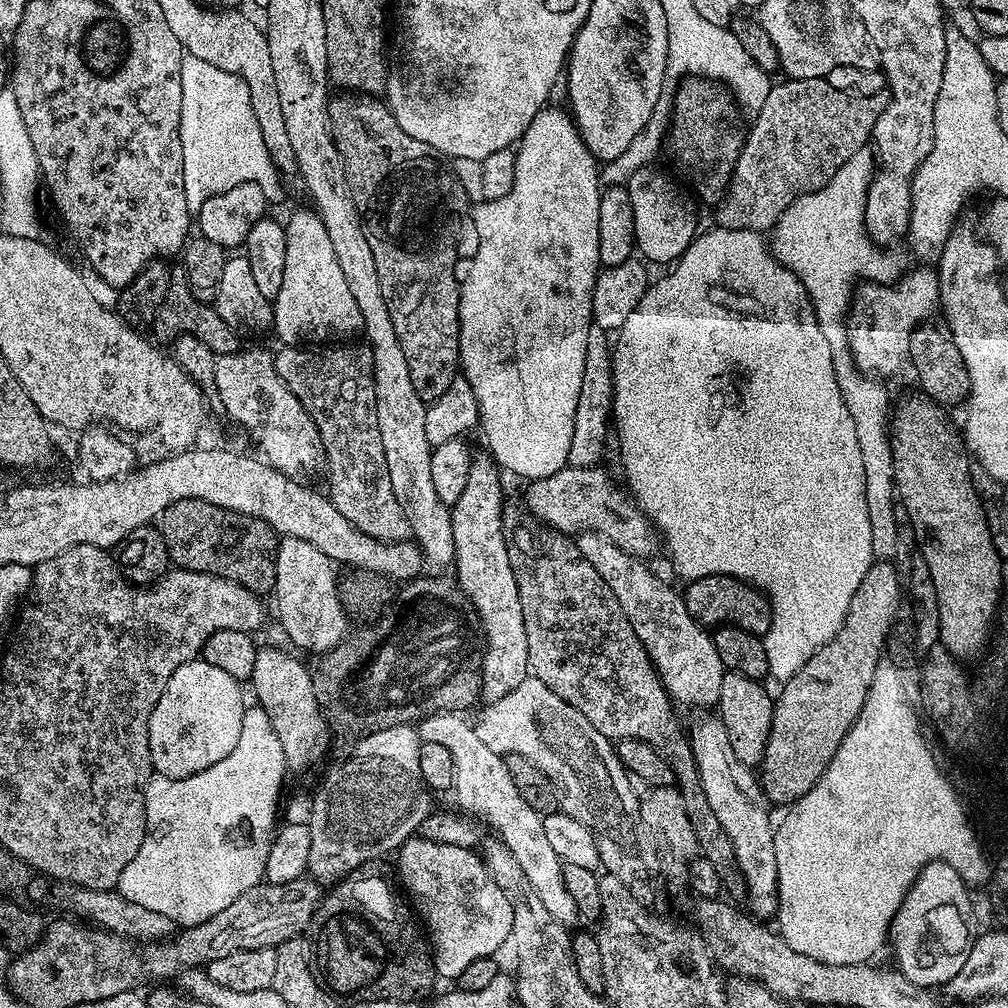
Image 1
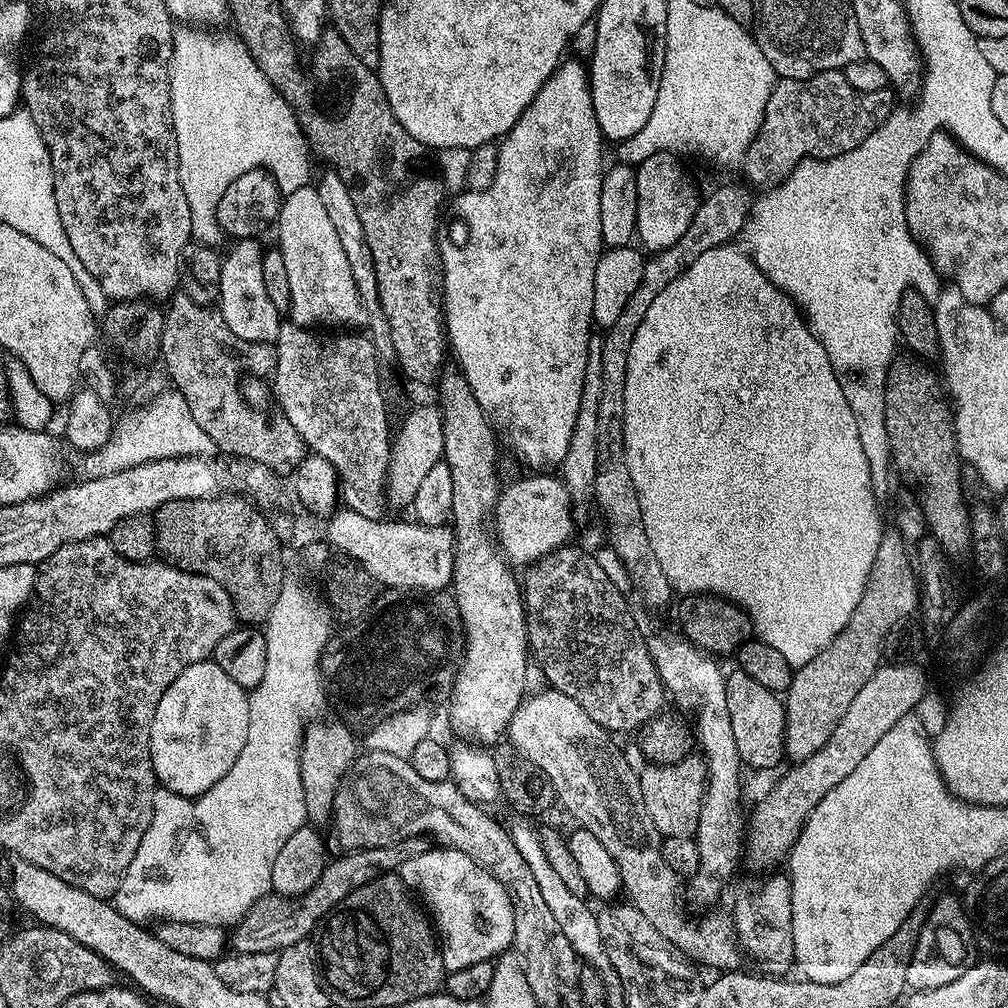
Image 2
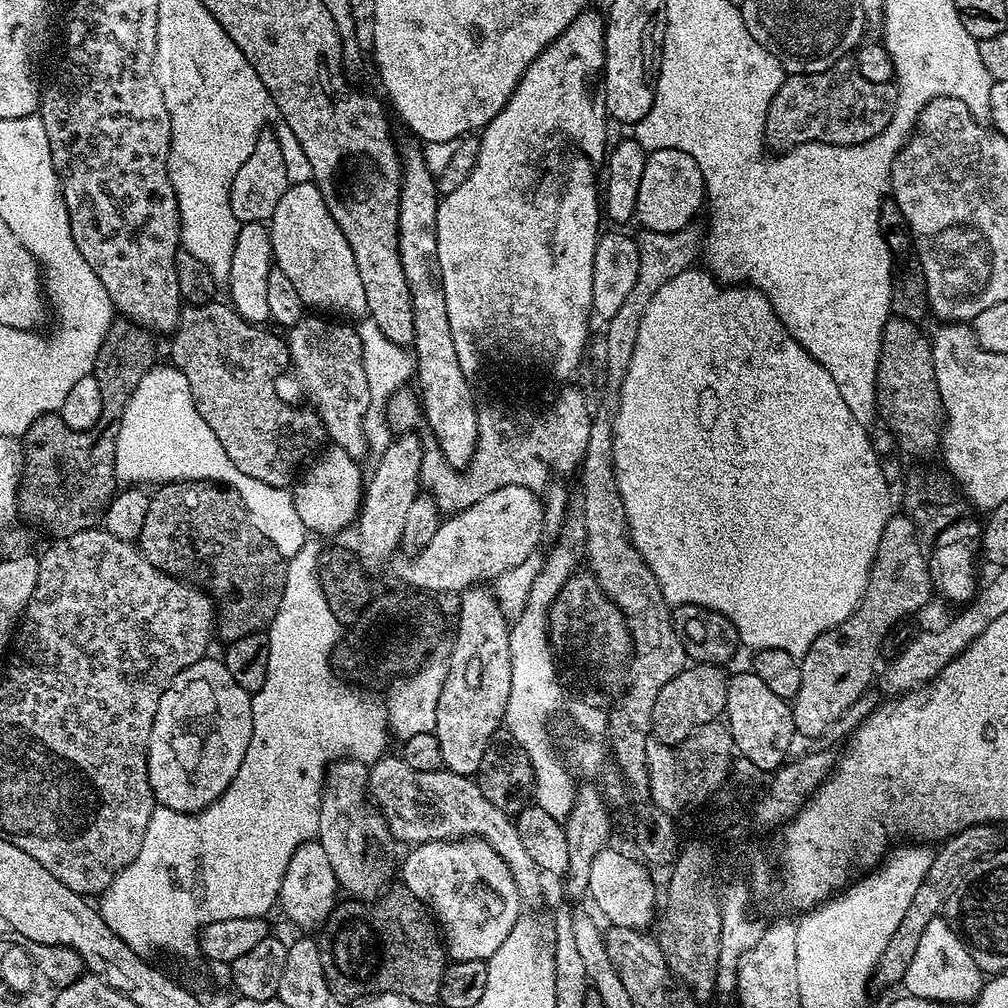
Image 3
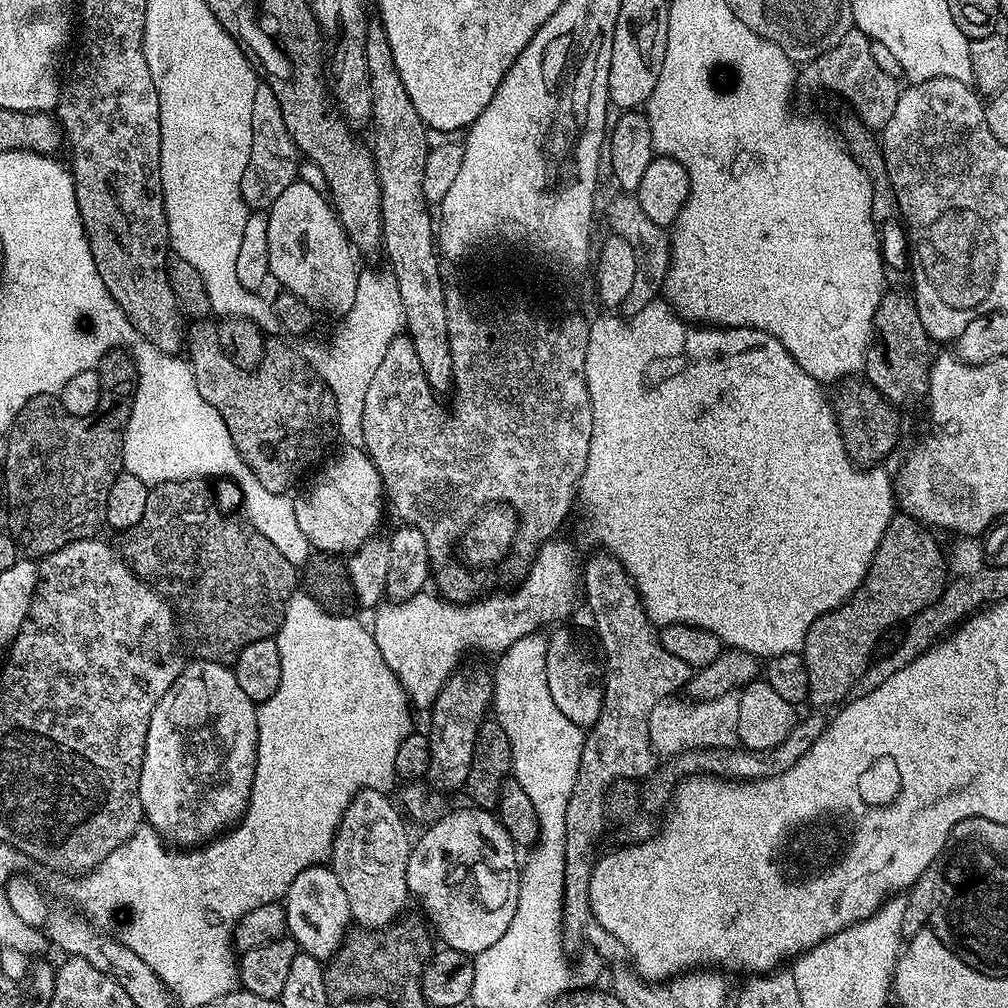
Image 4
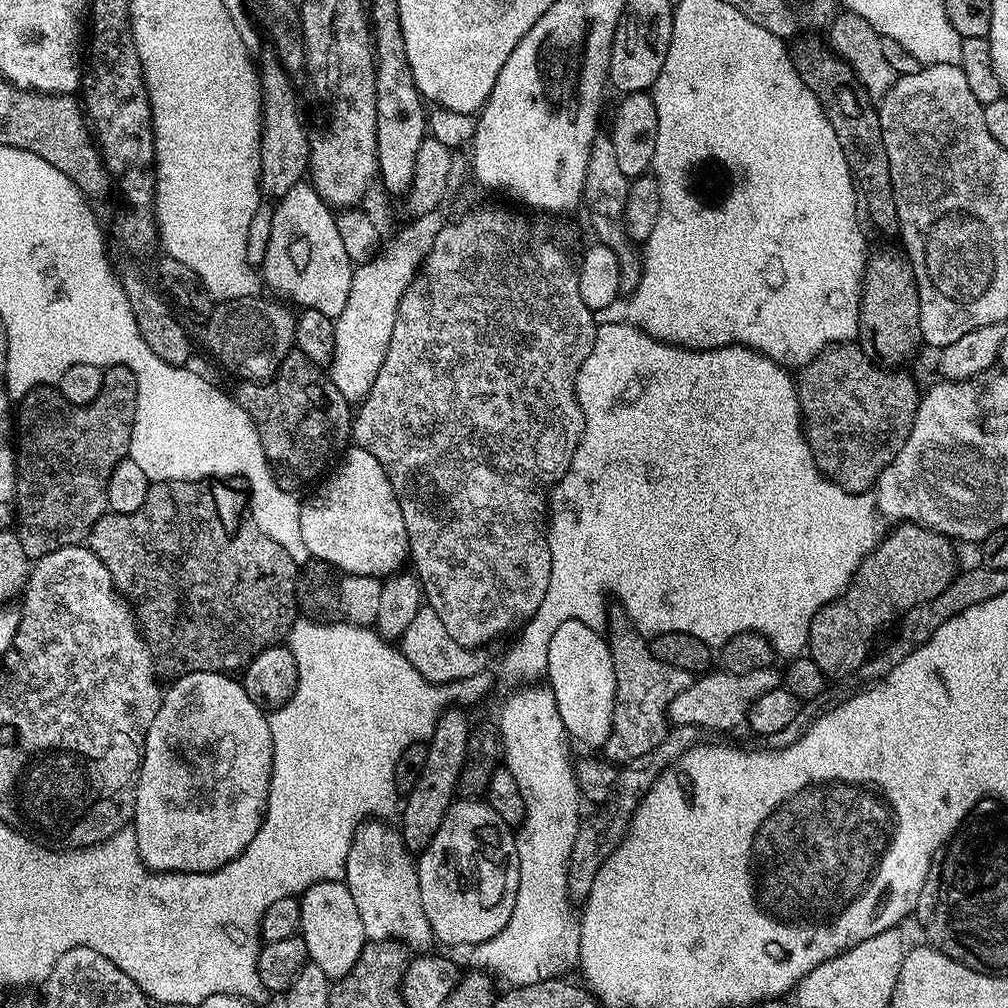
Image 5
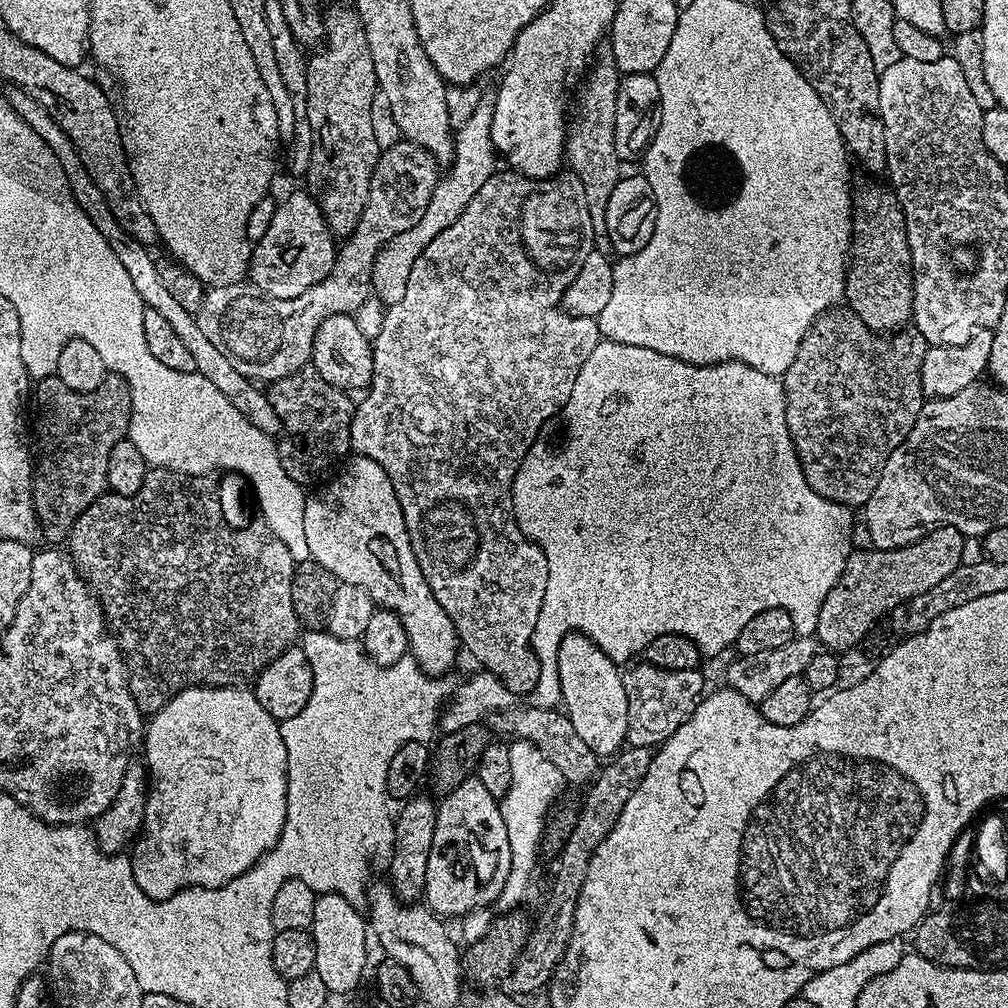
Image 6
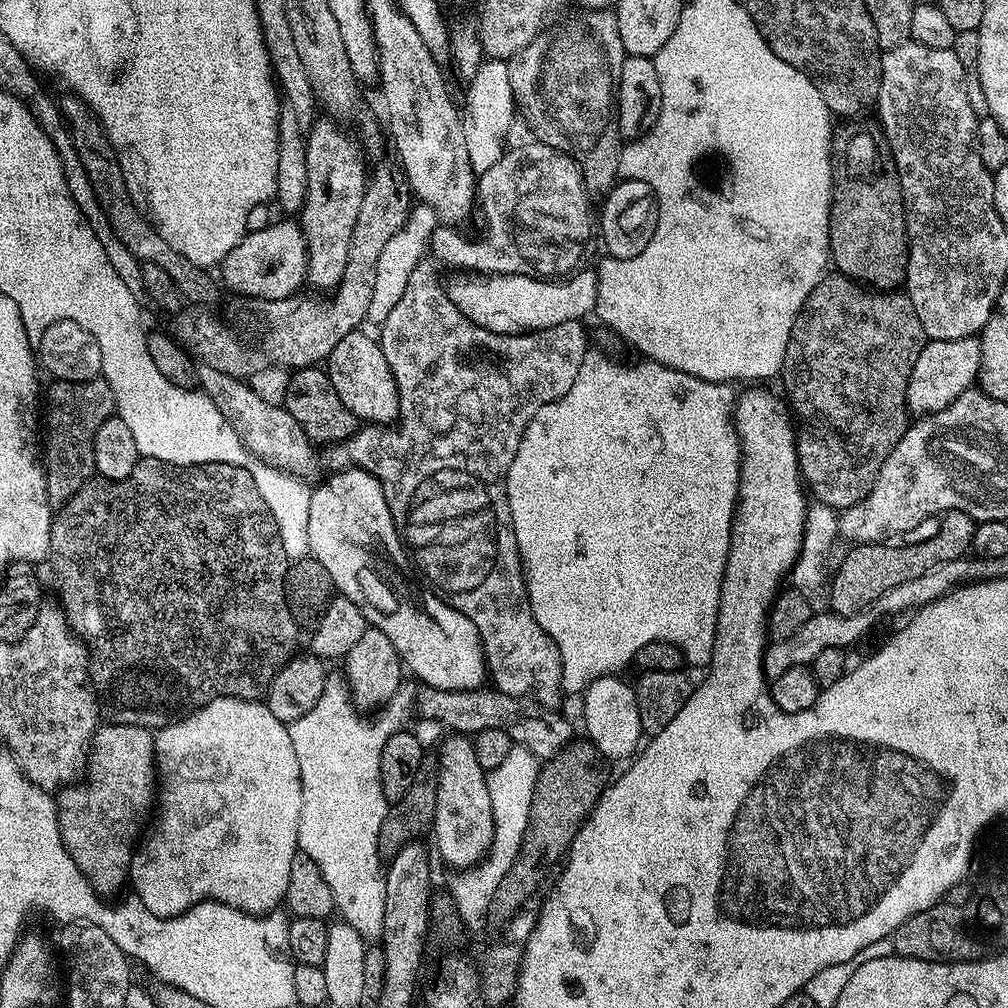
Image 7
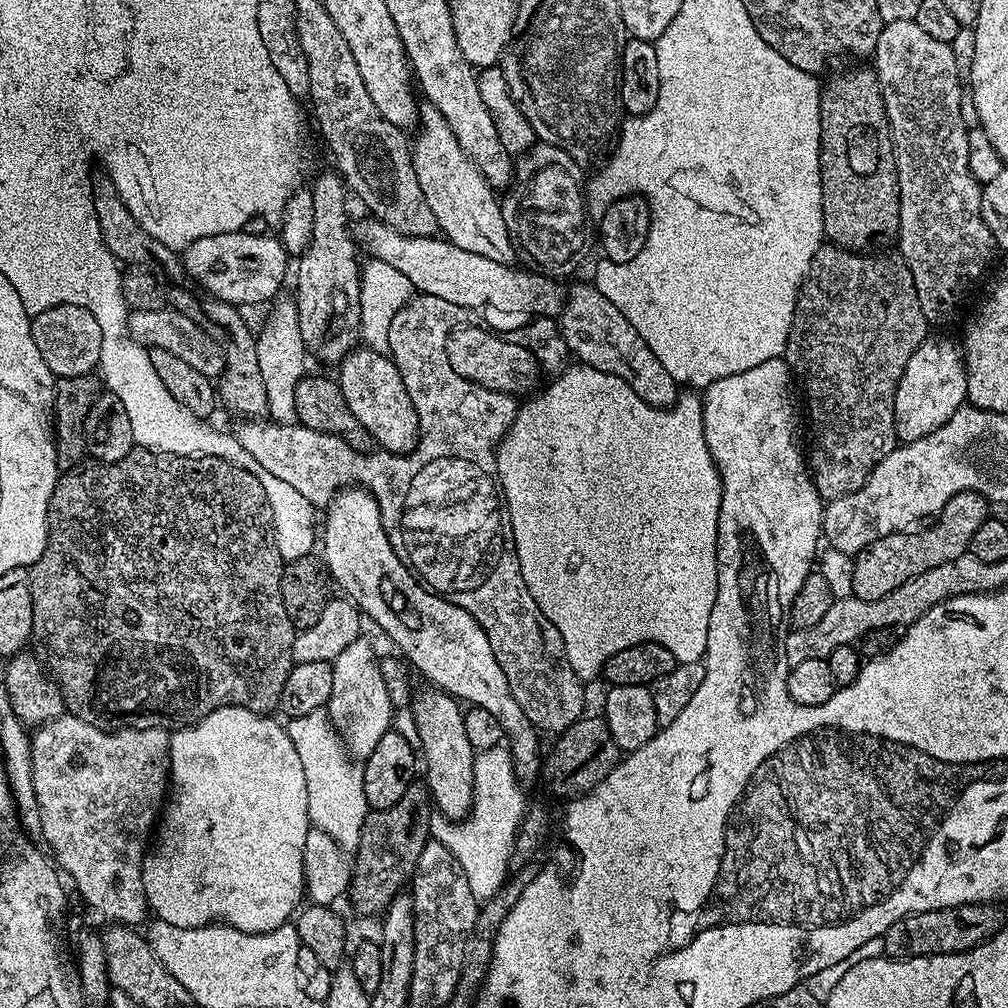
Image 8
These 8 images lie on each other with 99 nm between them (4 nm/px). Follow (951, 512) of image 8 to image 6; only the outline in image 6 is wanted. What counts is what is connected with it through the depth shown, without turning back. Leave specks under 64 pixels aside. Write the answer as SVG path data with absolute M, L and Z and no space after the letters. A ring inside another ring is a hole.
M936 526L925 531L920 537L922 537L921 540L916 540L913 544L901 543L897 547L883 550L865 548L854 550L849 554L838 582L834 582L834 590L826 594L826 602L822 602L822 610L818 610L818 622L814 636L827 651L835 654L850 651L855 644L860 644L867 638L868 631L879 622L880 616L894 611L899 604L900 607L907 605L908 601L914 599L918 594L926 594L926 590L938 586L938 582L954 574L956 567L965 559L966 538L961 532L954 530L954 526Z

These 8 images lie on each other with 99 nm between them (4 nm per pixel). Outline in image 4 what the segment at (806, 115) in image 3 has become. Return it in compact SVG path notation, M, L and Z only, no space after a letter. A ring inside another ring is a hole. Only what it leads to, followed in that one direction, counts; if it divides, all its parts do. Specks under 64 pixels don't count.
M853 26L844 36L844 41L833 48L823 59L814 60L802 72L802 84L808 88L825 88L828 92L837 92L844 100L852 103L855 115L861 123L871 130L882 130L898 106L902 88L897 77L884 73L878 68L871 54L872 40L859 27Z

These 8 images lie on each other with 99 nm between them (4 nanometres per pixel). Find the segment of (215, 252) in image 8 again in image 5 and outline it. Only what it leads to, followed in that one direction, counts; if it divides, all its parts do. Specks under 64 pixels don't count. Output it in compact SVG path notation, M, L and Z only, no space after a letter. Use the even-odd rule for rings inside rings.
M308 182L290 186L274 209L262 265L263 283L289 296L301 309L317 308L322 314L337 318L349 297L354 265L342 247L333 209Z

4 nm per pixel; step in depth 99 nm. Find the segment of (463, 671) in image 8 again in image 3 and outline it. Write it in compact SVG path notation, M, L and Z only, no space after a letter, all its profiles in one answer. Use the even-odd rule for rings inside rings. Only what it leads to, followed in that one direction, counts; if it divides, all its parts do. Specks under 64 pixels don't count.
M328 446L303 469L304 477L302 472L295 481L291 493L294 506L298 510L298 518L302 518L304 527L309 533L319 534L321 537L332 536L343 528L353 527L354 521L360 514L366 483L365 477L363 475L360 477L360 468L356 464L359 464L357 457L346 454L346 450L341 448Z

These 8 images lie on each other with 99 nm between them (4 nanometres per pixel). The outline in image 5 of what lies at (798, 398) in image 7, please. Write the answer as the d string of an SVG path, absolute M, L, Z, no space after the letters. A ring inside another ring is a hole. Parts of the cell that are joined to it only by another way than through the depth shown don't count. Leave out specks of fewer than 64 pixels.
M832 352L832 356L816 360L812 368L803 369L802 378L796 380L802 435L811 437L817 460L829 475L840 480L846 488L865 488L872 476L876 476L876 472L880 472L880 468L888 464L888 456L892 456L892 452L902 450L914 426L922 395L921 389L912 392L912 387L916 384L908 384L904 376L884 376L884 372L876 372L876 368L872 368L872 364L868 364L868 360L860 356L860 352Z

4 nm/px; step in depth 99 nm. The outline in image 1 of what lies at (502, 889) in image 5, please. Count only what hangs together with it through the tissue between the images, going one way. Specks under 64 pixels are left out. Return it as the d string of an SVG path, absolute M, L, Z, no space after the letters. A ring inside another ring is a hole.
M413 838L399 848L399 856L399 883L404 883L401 884L403 891L420 900L420 908L431 924L437 950L434 966L441 981L455 981L470 962L495 957L496 951L509 943L514 922L512 907L506 902L506 894L498 890L498 882L494 882L483 859L473 849Z

